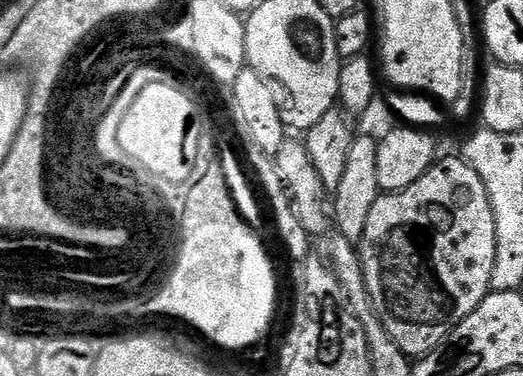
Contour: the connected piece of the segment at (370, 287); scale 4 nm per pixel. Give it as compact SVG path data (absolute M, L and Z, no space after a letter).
M459 155L437 159L432 167L401 192L381 194L366 218L364 237L358 241L362 270L366 278L366 290L372 299L382 326L398 342L398 346L410 358L430 354L440 347L448 335L492 291L494 262L498 254L496 223L490 194L478 178L478 174Z

